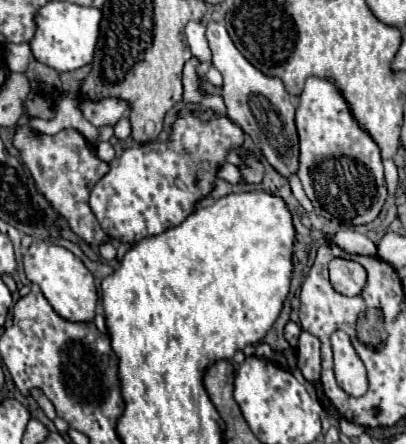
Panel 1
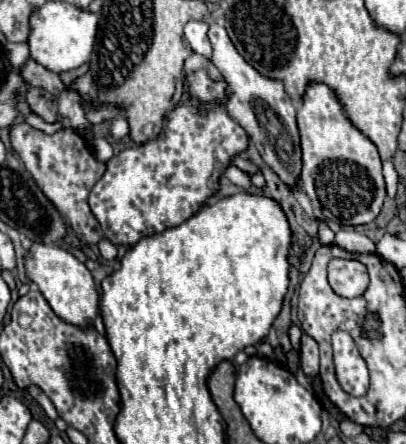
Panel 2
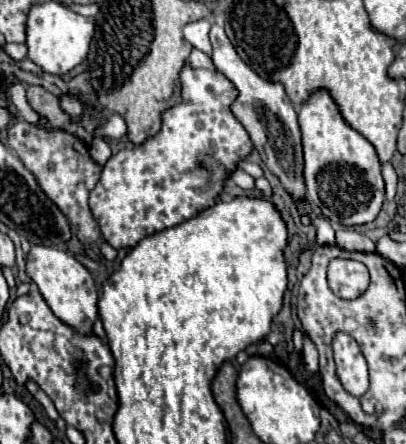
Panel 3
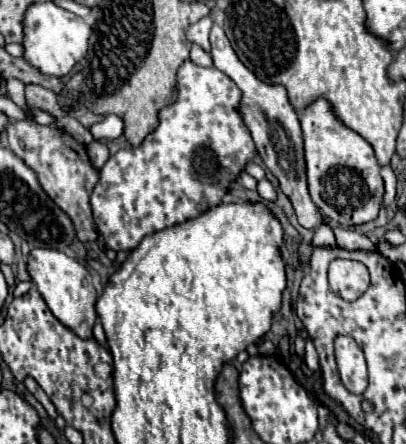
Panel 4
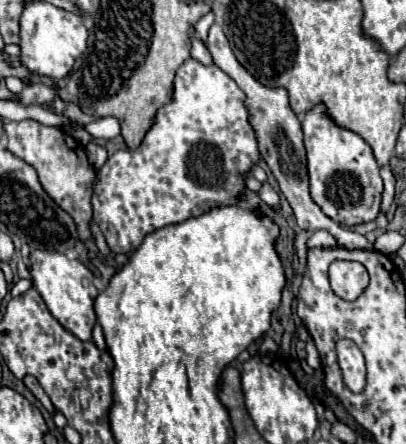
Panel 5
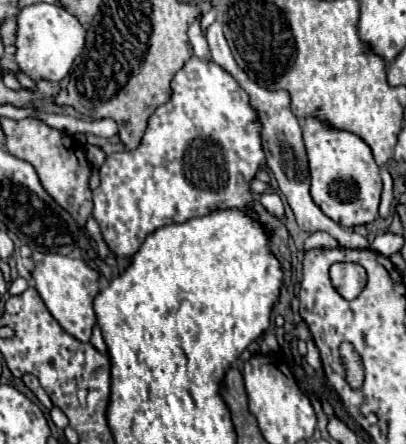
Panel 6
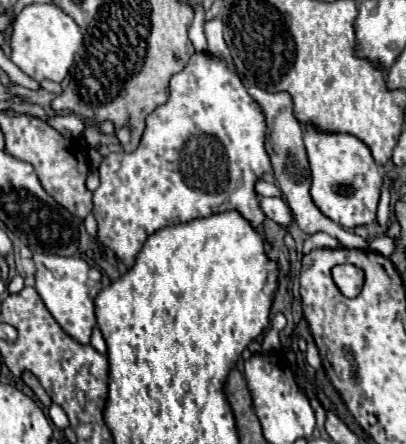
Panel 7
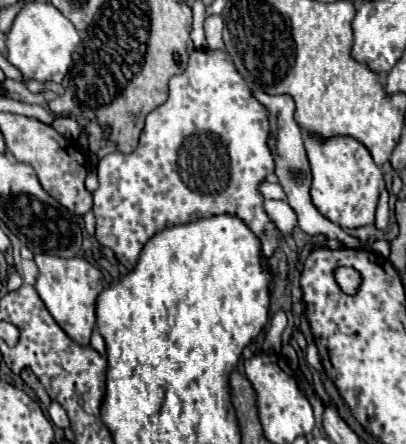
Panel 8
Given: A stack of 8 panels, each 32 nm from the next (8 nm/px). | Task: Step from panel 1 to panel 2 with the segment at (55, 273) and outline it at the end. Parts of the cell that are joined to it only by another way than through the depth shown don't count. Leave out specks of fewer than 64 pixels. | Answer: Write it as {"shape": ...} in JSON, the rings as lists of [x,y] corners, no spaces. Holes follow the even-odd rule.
{"shape":[[[34,242],[32,248],[26,252],[26,276],[34,284],[38,284],[42,296],[46,298],[46,302],[50,304],[50,308],[58,318],[82,330],[92,326],[98,314],[98,290],[90,270],[80,260],[76,260],[74,254],[58,246],[46,246]]]}

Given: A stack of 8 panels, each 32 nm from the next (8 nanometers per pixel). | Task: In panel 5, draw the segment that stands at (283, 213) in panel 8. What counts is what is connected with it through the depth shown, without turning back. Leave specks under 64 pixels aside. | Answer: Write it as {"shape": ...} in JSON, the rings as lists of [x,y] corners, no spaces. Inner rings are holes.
{"shape":[[[264,182],[264,186],[262,186],[262,190],[258,192],[260,194],[260,198],[262,198],[262,202],[264,204],[268,204],[272,210],[280,210],[280,196],[278,196],[278,192],[274,192],[272,190],[272,186],[268,184],[268,182]]]}

